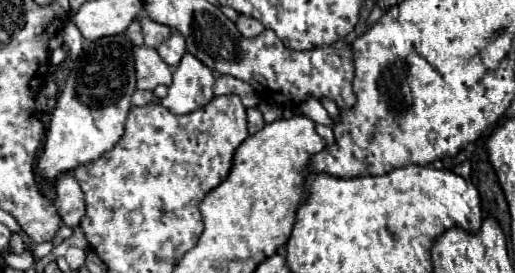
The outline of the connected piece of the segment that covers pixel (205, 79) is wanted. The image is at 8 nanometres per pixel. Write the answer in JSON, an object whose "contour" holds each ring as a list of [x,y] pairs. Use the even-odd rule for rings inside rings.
{"contour":[[[185,54],[173,72],[173,84],[161,104],[173,114],[189,114],[213,100],[215,74],[201,60]]]}

